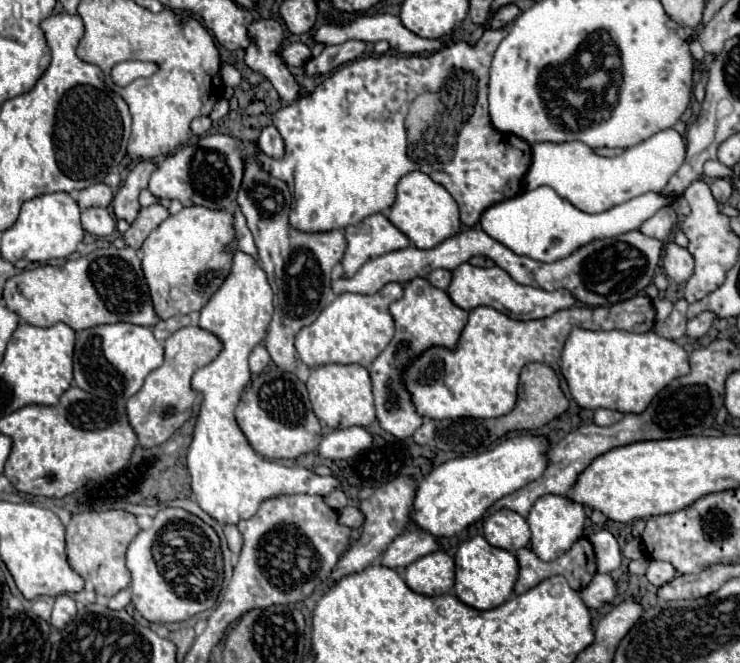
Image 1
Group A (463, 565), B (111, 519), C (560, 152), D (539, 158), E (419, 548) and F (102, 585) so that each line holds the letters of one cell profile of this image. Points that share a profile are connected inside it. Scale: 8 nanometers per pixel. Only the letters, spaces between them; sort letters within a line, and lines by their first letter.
A
B F
C D
E

